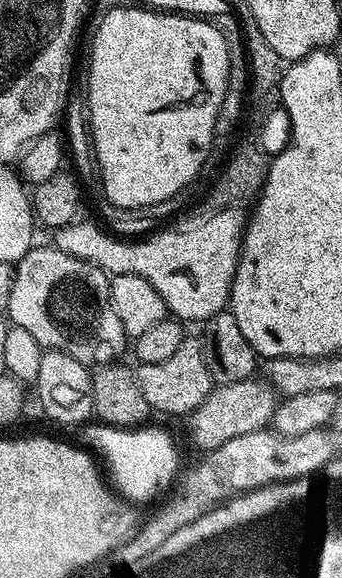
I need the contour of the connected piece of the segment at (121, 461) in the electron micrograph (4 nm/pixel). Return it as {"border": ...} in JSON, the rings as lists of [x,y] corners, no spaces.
{"border":[[[88,422],[76,432],[77,443],[99,458],[107,481],[129,505],[148,503],[166,484],[171,485],[175,481],[182,468],[173,436],[166,429],[152,425],[114,427],[101,422]]]}

